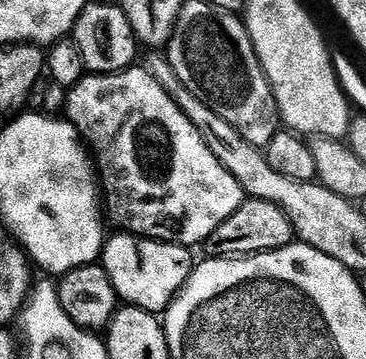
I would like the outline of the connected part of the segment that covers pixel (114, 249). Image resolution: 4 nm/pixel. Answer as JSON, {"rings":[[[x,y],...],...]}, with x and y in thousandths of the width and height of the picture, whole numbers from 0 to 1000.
{"rings":[[[325,643],[311,655],[317,660],[290,663],[276,735],[298,766],[317,819],[333,836],[339,827],[350,852],[402,861],[426,877],[443,875],[503,788],[522,774],[525,696],[508,682],[470,682],[464,671],[415,671],[374,660],[366,649]]]}

